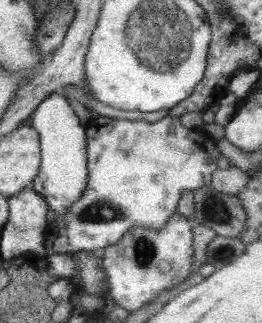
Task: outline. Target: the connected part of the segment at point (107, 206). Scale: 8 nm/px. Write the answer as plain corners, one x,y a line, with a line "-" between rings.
97,117
89,127
86,133
87,141
87,189
81,192
81,197
73,206
69,206
63,214
56,214
55,222
48,222
47,231
45,233
45,254
46,256
55,254
75,253
75,251
97,251
102,252
107,246
112,246
129,228
133,226
143,226
145,228
159,229
165,226
165,222
175,214
179,203
179,198
183,194
183,190
197,190
201,186
211,185
211,174
213,170
219,168
217,158
221,157
221,153
217,150
217,142
214,138
208,137
199,130
192,130
181,124
179,117
165,117
161,121
154,123
146,121
127,121
127,119
107,119
107,117

